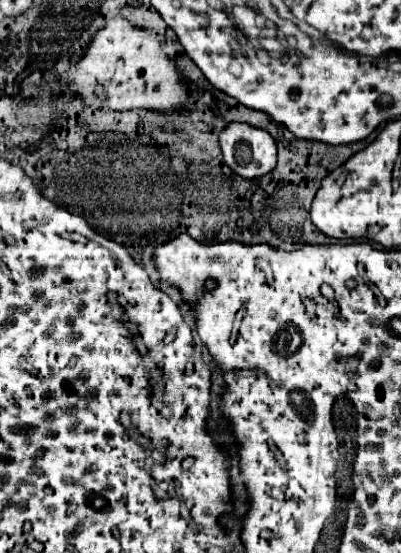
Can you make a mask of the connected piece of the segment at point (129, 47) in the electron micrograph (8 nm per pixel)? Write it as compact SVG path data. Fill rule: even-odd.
M115 17L99 33L93 35L79 67L71 79L73 89L79 87L79 97L85 103L95 103L99 97L105 109L149 109L173 111L187 107L187 89L181 85L181 75L173 67L169 55L157 45L153 37L133 27L129 21Z

